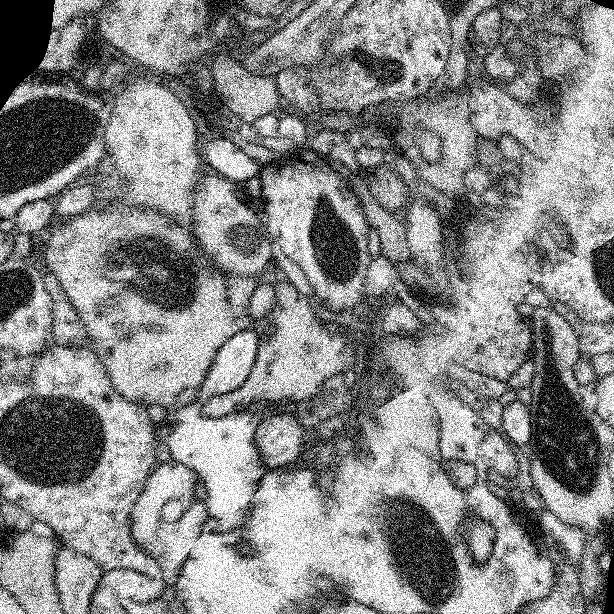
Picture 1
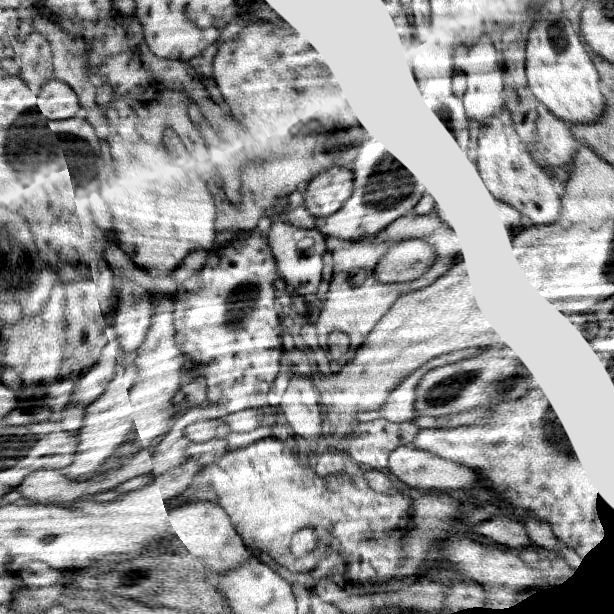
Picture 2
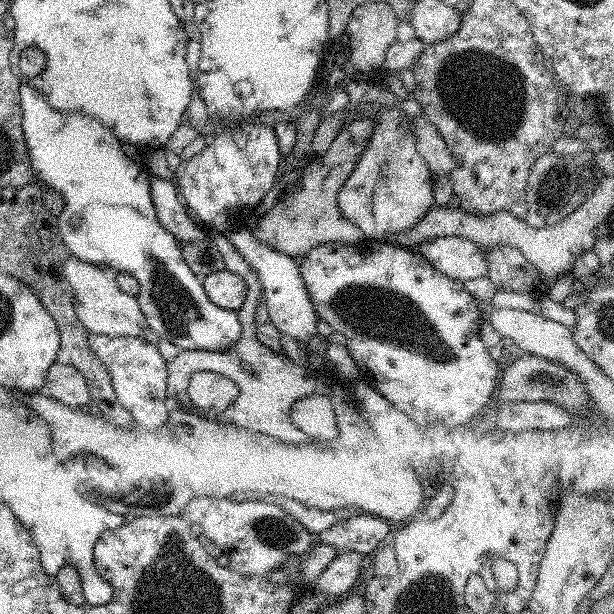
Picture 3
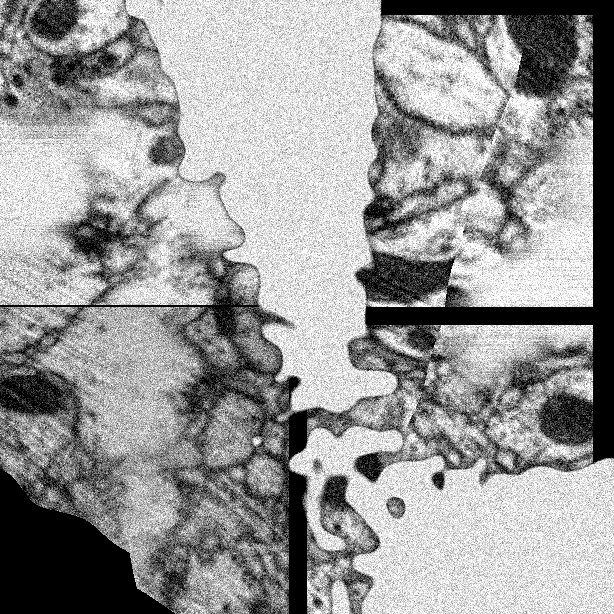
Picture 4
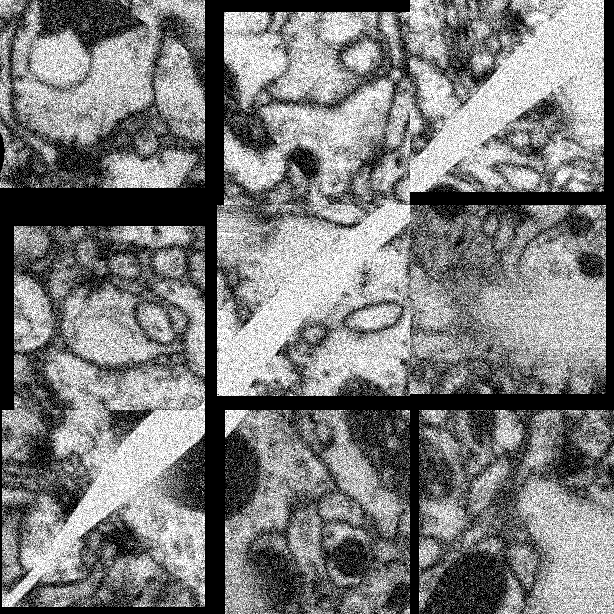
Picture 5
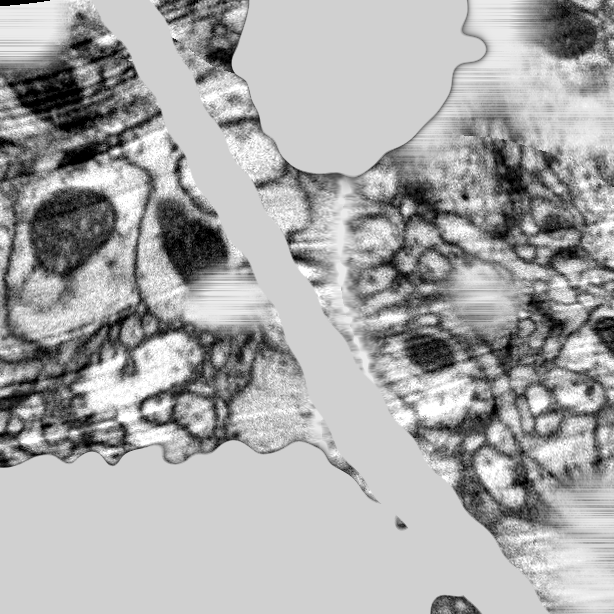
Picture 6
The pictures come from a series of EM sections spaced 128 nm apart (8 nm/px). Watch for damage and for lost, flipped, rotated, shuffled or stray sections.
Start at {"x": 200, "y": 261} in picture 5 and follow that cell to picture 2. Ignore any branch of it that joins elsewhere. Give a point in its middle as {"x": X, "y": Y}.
{"x": 326, "y": 193}

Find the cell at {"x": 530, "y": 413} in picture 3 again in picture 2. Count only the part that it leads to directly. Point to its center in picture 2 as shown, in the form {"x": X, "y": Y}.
{"x": 43, "y": 487}

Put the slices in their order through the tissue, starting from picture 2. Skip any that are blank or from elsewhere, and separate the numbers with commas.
2, 3, 4, 1, 6, 5

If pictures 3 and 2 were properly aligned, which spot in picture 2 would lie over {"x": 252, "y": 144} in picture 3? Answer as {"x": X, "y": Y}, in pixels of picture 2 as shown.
{"x": 239, "y": 66}

